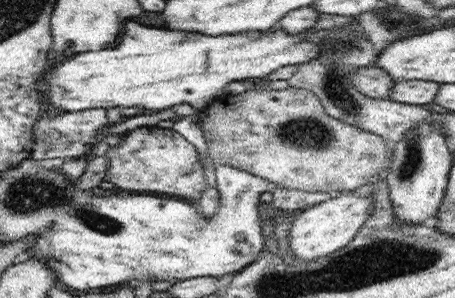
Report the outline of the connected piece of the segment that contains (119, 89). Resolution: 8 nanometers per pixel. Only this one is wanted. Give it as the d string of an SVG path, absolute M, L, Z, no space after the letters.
M130 18L125 26L123 40L116 48L82 52L59 66L54 66L44 76L41 88L49 90L48 100L56 110L76 112L93 108L109 109L114 106L126 108L140 106L156 112L186 102L201 112L212 104L217 96L222 95L222 90L234 80L242 81L250 78L257 81L288 64L298 65L318 58L326 42L326 36L330 34L330 30L326 29L292 34L281 26L276 26L268 31L255 32L254 34L260 34L260 38L250 38L247 33L232 33L232 36L204 36L198 32L194 34L194 32L168 32L160 28L146 28Z

